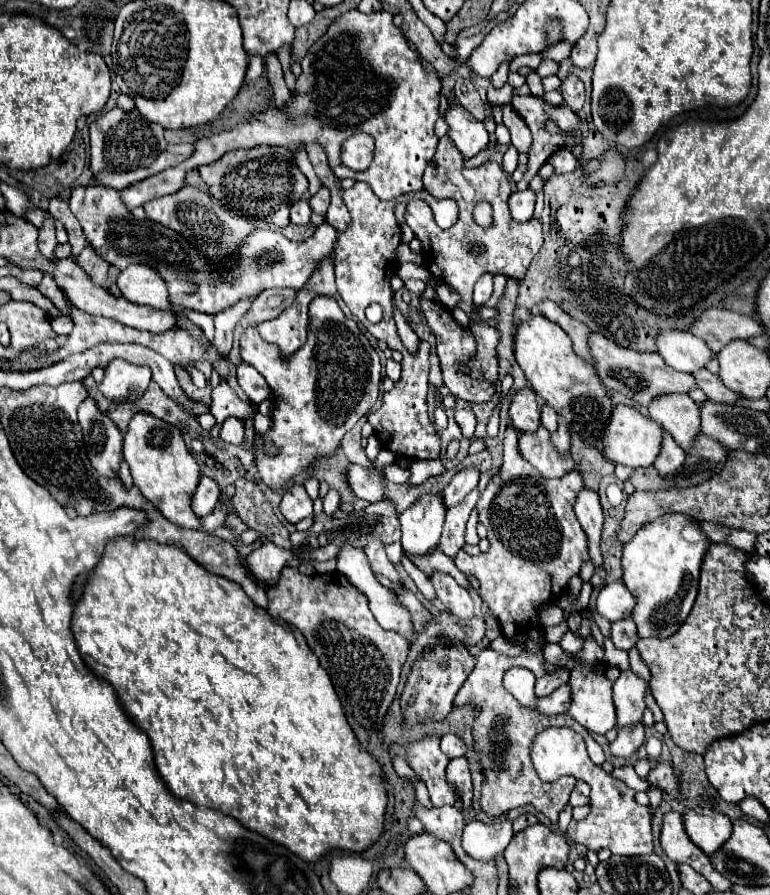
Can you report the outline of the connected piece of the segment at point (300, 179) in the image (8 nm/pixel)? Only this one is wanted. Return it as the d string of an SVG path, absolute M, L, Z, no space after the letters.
M259 145L249 151L245 149L227 151L221 159L209 165L201 165L197 167L197 171L201 179L207 183L211 197L217 199L221 205L227 205L227 209L233 211L251 205L253 207L253 217L249 217L251 223L263 221L275 227L289 225L291 205L303 199L303 193L309 187L309 181L297 167L293 153L289 149L269 147L269 145Z

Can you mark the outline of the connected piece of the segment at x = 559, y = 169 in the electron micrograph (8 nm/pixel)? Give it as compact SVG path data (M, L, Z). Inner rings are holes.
M561 149L561 151L553 153L551 159L549 159L549 163L553 165L555 173L571 173L571 171L575 171L575 167L577 167L577 159L575 159L573 153L567 151L567 149Z

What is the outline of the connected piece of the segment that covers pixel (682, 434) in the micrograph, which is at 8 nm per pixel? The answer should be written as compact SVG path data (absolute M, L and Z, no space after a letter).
M667 393L665 397L655 397L647 409L649 415L661 423L661 427L669 431L685 451L689 451L699 433L697 403L685 393Z

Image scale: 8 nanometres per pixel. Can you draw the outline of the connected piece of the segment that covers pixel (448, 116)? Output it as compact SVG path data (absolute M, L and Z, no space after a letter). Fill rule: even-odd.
M451 103L445 113L443 119L449 125L449 139L455 143L455 147L469 159L475 157L481 149L487 147L489 143L489 133L483 125L483 121L477 121L465 107L461 107L459 103Z

